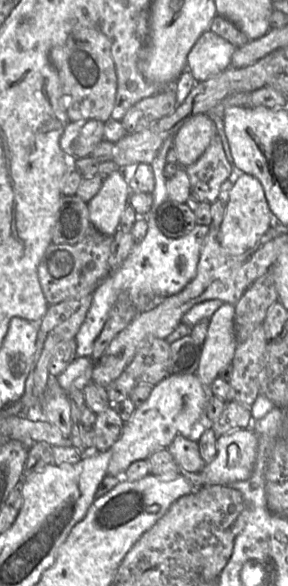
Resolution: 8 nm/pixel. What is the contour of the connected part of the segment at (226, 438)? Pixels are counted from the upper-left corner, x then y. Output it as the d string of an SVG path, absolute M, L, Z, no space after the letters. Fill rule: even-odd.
M238 428L220 435L216 440L217 454L200 472L182 473L195 488L205 485L228 485L247 480L253 473L258 436L250 428Z

